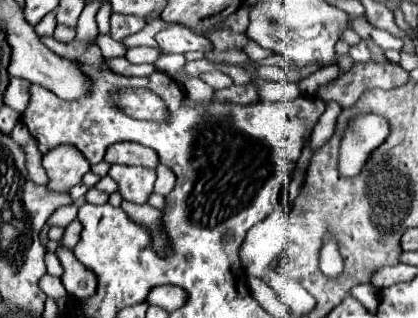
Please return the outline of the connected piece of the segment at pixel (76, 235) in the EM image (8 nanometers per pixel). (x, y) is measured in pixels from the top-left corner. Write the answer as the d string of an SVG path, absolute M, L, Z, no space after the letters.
M74 220L74 222L70 222L66 226L62 240L57 242L49 239L49 246L64 246L64 248L72 250L78 244L78 240L80 240L80 232L82 232L82 224L78 224L78 220Z

